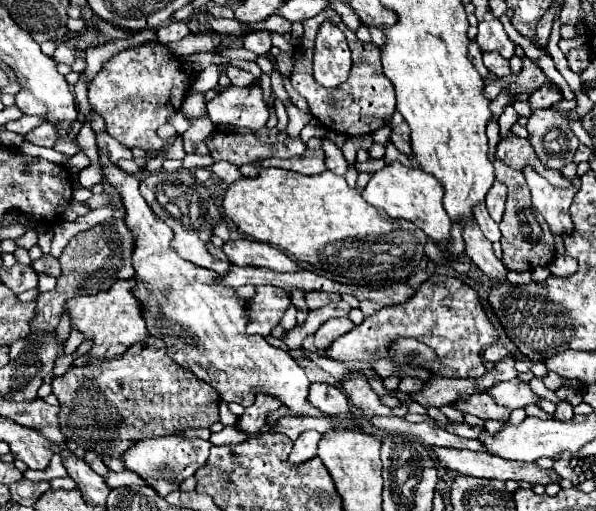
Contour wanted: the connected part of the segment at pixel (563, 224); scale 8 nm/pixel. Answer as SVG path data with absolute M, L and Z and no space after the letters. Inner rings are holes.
M531 166L523 168L521 172L525 174L525 180L529 184L533 206L543 214L543 218L551 226L553 234L571 232L569 206L577 194L577 188L575 186L555 188L543 176L539 176Z

